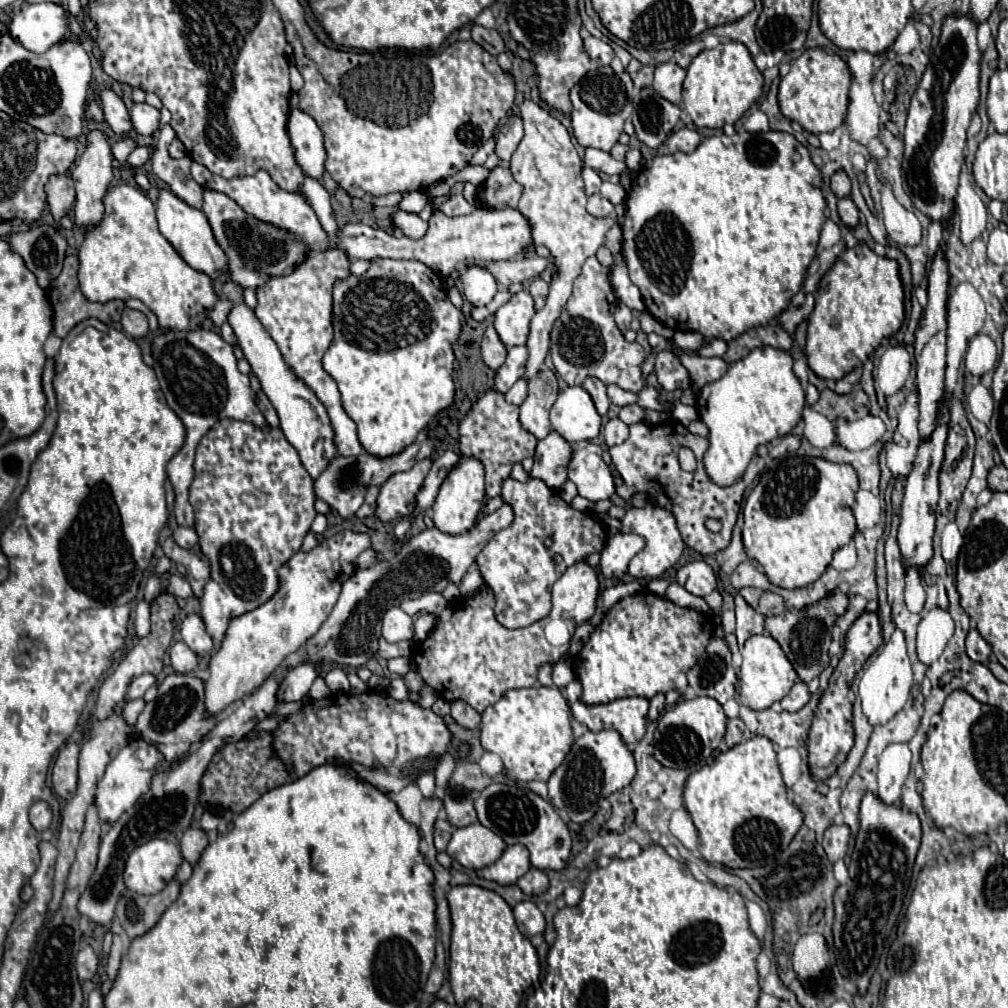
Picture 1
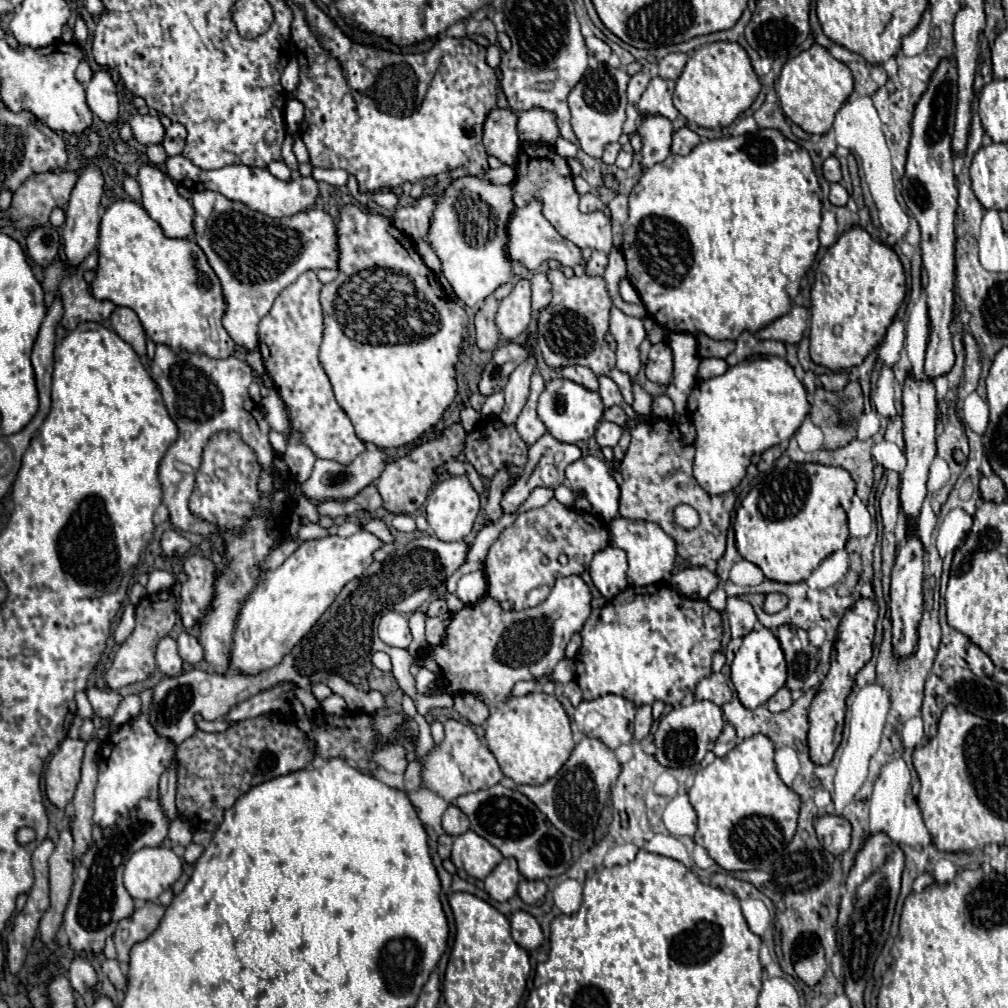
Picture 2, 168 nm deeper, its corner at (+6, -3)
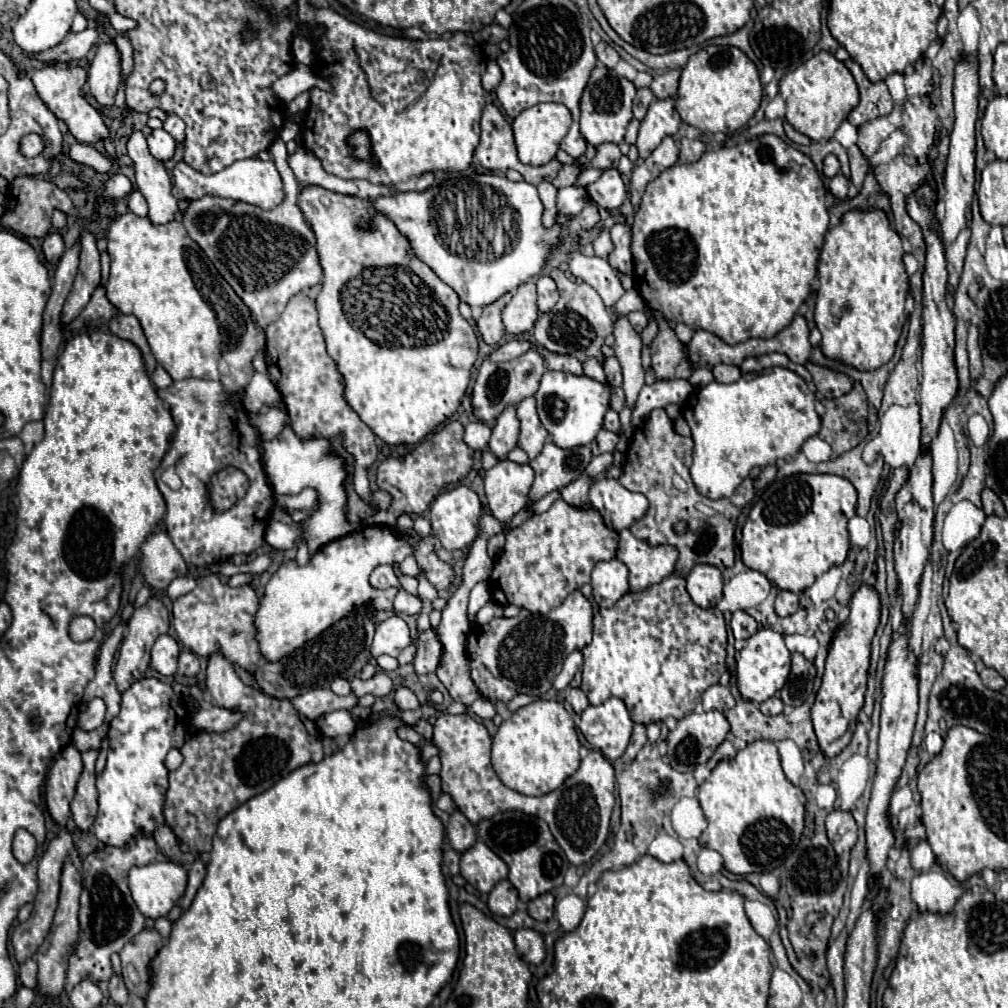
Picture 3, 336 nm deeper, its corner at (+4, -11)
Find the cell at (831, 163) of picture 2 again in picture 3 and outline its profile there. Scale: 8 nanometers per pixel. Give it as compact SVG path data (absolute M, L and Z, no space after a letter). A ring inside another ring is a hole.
M828 154L826 158L824 158L824 176L828 176L828 178L832 178L832 176L836 176L838 172L840 172L840 162L838 162L838 158L834 156L834 154Z

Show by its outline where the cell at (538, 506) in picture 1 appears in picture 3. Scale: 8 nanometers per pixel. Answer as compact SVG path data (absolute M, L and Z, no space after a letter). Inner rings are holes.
M556 500L548 512L534 514L506 536L504 552L496 560L488 580L492 598L502 606L514 604L546 614L562 604L570 592L590 582L594 564L616 558L616 548L618 532L604 524L596 508L576 508L564 500Z

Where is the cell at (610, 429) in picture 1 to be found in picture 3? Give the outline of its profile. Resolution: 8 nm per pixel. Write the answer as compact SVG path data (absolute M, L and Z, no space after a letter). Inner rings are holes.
M600 430L596 436L596 454L614 452L616 444L618 444L618 434L608 432L608 430Z

